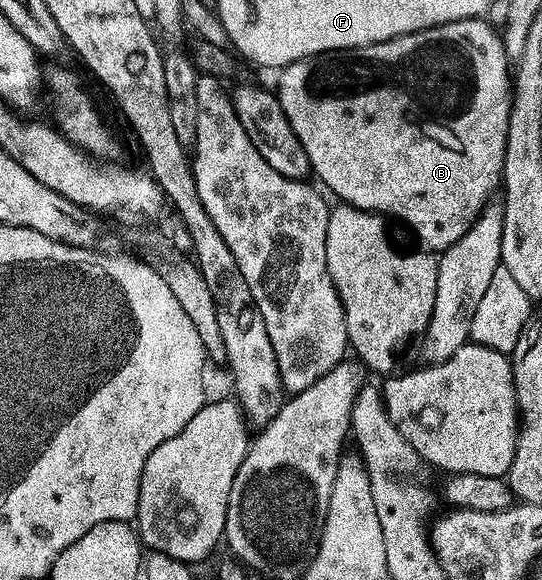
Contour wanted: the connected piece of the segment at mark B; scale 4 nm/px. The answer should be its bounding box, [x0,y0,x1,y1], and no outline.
[277,17,512,251]

